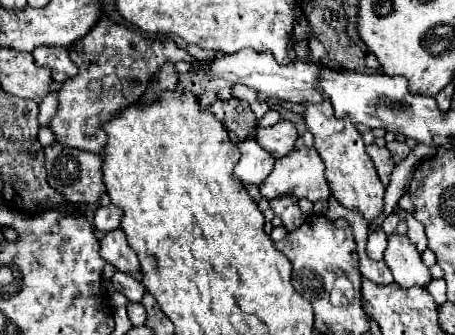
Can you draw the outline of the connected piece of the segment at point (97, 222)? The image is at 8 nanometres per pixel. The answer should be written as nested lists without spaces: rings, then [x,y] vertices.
[[[100,206],[96,210],[96,216],[94,216],[94,226],[102,232],[110,232],[110,230],[116,230],[120,228],[120,222],[122,222],[122,210],[118,206]]]

